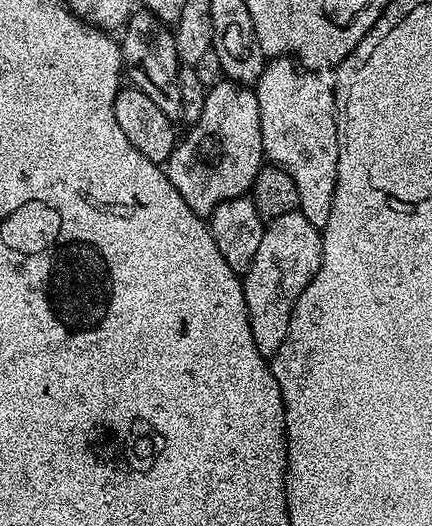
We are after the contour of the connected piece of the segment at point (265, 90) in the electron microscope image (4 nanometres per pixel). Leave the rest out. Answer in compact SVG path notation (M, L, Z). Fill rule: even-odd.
M275 57L267 60L266 69L256 86L260 111L260 135L263 154L273 164L292 177L299 192L298 209L319 231L325 229L328 215L332 215L332 199L338 178L338 118L336 108L328 103L296 103L296 73L291 58Z

